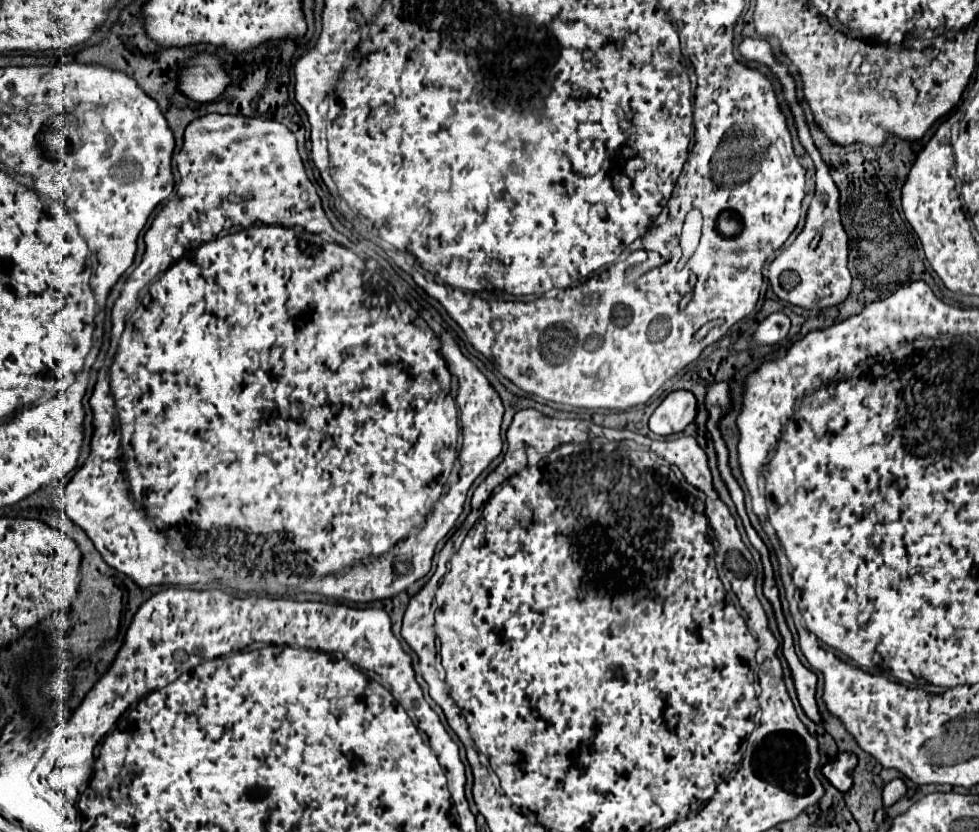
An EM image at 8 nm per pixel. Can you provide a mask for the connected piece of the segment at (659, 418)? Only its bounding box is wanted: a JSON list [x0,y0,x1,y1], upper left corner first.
[649,391,697,435]

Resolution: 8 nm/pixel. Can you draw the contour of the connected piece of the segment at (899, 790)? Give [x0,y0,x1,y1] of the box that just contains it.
[883,779,905,807]

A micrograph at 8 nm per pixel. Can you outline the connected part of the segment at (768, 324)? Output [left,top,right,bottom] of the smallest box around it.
[755,313,789,345]

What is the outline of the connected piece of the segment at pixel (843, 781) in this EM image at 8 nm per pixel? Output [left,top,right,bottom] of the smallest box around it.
[823,753,857,793]

